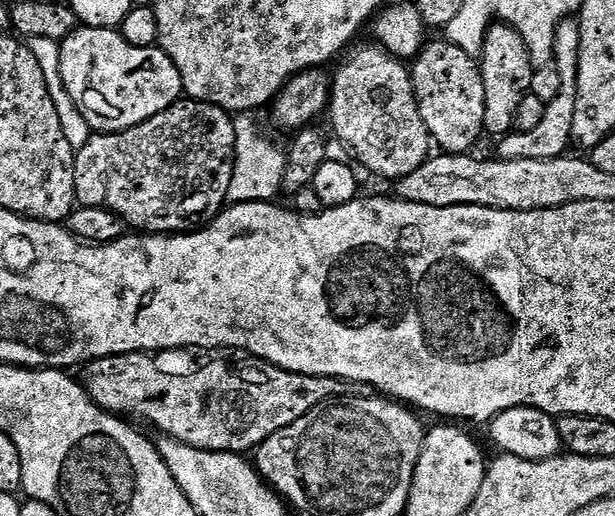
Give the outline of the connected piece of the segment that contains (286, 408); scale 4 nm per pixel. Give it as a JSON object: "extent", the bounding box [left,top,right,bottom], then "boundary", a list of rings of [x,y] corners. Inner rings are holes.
{"extent":[83,350,359,454],"boundary":[[[181,350],[157,351],[152,354],[132,352],[127,356],[105,356],[102,360],[90,361],[83,368],[85,393],[104,412],[114,413],[122,418],[132,418],[134,421],[146,420],[162,432],[162,437],[177,440],[191,448],[201,448],[204,452],[249,454],[267,438],[303,418],[312,408],[324,405],[334,398],[356,397],[359,392],[358,385],[344,380],[332,380],[329,376],[303,376],[264,362],[236,368],[233,364],[213,360],[202,368],[189,368],[185,372],[185,356],[186,353]]]}

